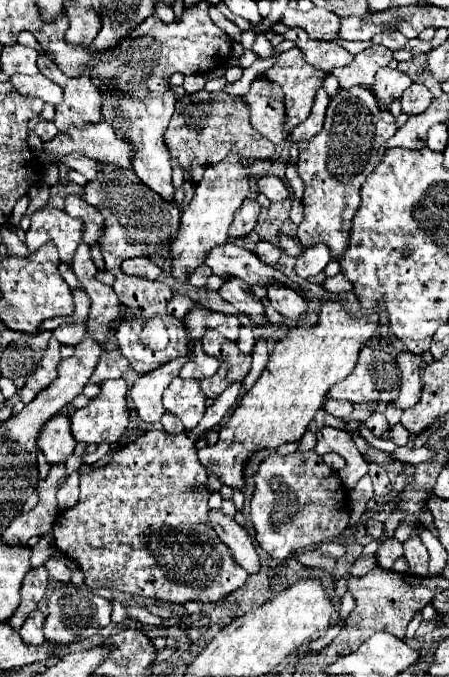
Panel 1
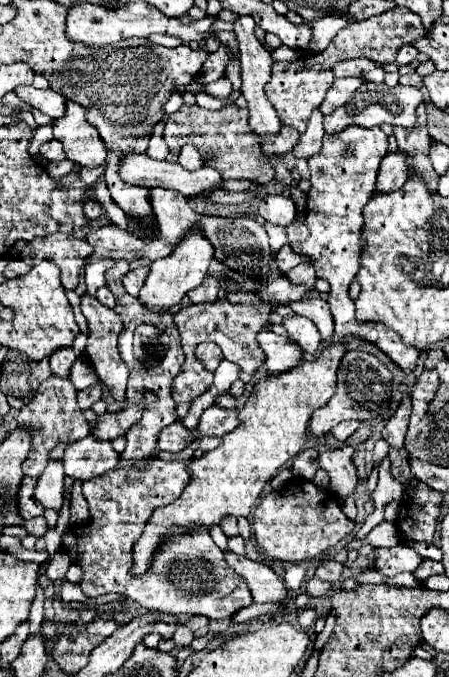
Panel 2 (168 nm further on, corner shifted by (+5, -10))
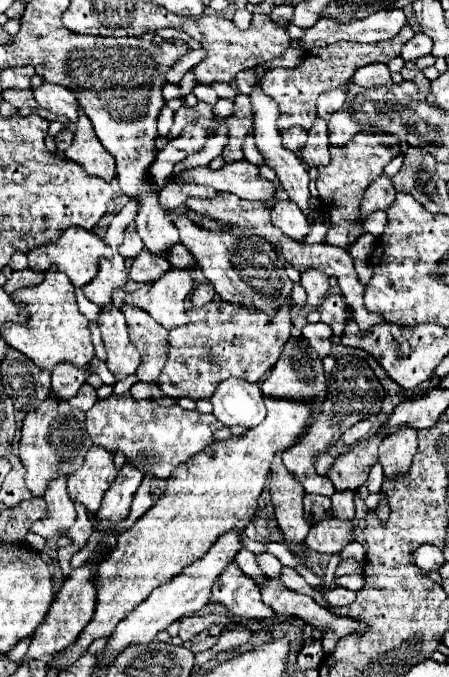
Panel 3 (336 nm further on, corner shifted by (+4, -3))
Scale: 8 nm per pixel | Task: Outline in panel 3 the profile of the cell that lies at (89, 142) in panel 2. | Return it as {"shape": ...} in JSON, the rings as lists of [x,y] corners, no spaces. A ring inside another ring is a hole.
{"shape":[[[79,112],[77,132],[65,156],[81,164],[89,176],[103,178],[105,182],[111,182],[115,176],[115,158],[99,144],[95,130],[91,126],[91,120],[87,120],[83,112]]]}

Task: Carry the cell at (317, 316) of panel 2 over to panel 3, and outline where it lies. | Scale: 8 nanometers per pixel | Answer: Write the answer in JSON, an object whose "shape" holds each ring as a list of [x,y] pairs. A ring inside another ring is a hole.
{"shape":[[[327,296],[321,304],[321,320],[329,324],[335,332],[335,338],[339,338],[345,330],[345,324],[349,320],[349,308],[343,300],[343,296]]]}

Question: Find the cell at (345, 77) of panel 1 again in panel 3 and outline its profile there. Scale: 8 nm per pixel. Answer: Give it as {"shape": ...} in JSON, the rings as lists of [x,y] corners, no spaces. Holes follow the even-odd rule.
{"shape":[[[335,88],[335,90],[327,90],[319,96],[317,100],[317,116],[323,120],[329,120],[333,112],[337,112],[345,102],[345,92],[343,88]]]}

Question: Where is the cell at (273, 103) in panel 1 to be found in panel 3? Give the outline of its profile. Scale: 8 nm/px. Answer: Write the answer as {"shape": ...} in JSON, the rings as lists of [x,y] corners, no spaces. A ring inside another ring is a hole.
{"shape":[[[289,128],[281,136],[283,136],[283,146],[291,152],[299,152],[307,142],[307,132],[303,128]]]}

